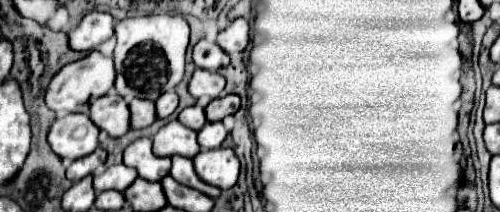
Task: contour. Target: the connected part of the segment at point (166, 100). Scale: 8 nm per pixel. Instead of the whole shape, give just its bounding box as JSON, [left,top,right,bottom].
[156,92,178,118]

